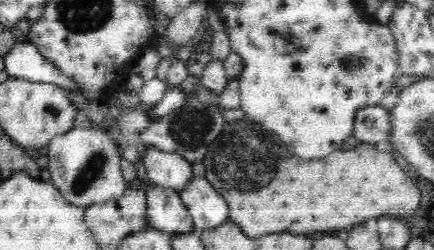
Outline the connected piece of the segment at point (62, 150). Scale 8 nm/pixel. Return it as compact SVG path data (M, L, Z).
M78 124L48 142L48 170L51 182L68 203L87 208L118 199L129 180L122 171L121 142L102 128Z

